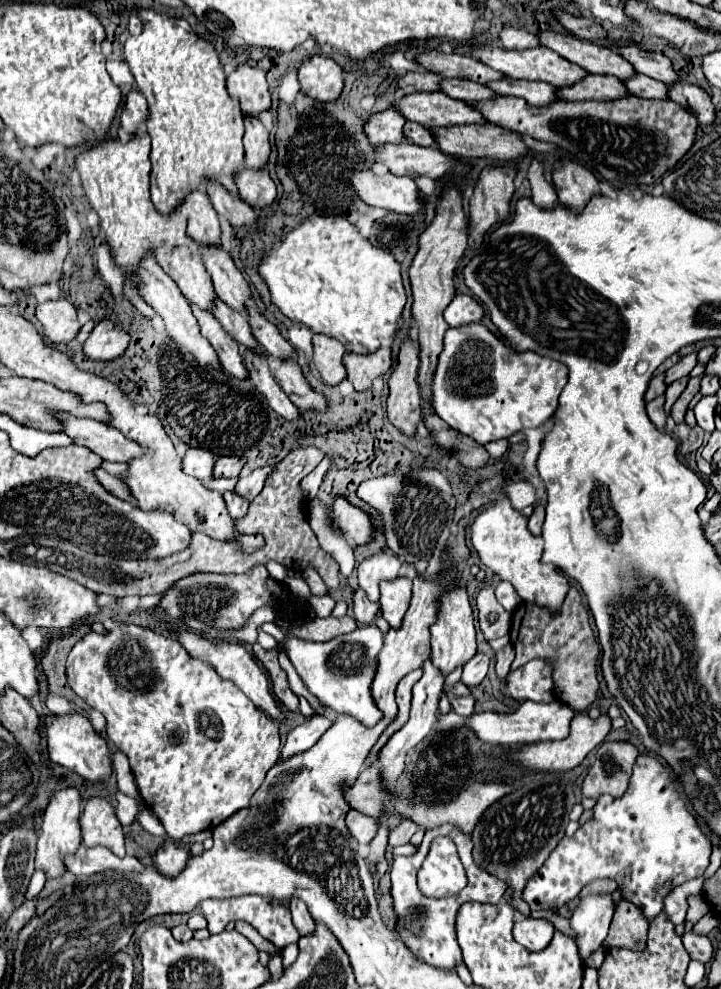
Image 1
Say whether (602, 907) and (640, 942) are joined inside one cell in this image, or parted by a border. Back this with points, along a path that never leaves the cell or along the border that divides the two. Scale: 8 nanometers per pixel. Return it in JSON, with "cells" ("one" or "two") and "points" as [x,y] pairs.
{"cells":"two","points":[[603,945],[604,940],[608,937],[609,927],[612,923],[615,914],[615,906]]}

